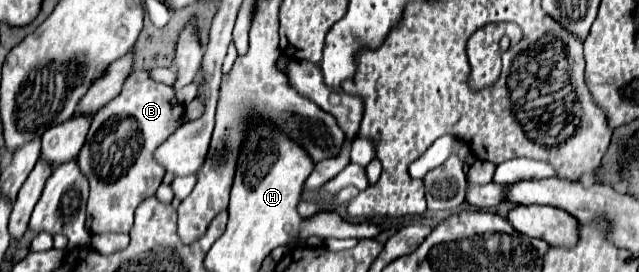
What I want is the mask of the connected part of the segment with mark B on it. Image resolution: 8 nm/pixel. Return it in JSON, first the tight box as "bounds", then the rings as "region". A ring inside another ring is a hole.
{"bounds":[77,70,177,234],"region":[[[135,70],[127,78],[121,94],[93,116],[85,146],[77,156],[79,168],[91,184],[85,224],[89,234],[129,232],[139,202],[157,192],[165,168],[155,162],[153,152],[177,128],[173,104],[175,90],[171,86],[155,82],[147,70]]]}

